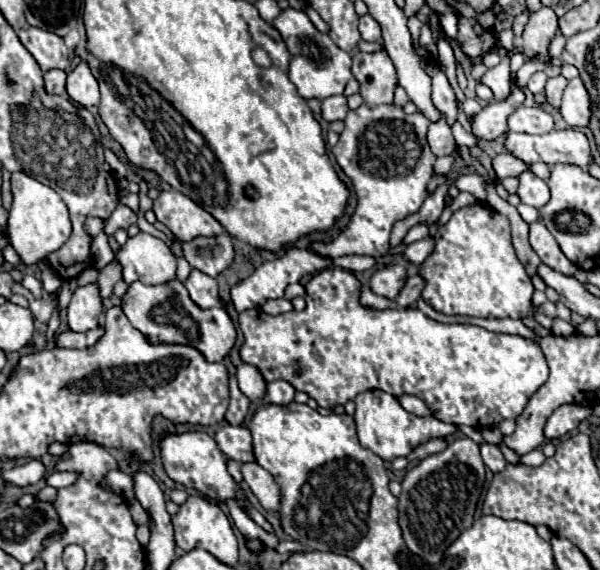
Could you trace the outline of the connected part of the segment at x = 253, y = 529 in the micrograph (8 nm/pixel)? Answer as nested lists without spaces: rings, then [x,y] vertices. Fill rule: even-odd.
[[[229,501],[227,503],[227,507],[231,509],[231,513],[233,513],[233,521],[235,521],[235,527],[243,533],[243,535],[249,535],[249,537],[257,537],[257,539],[261,539],[261,541],[265,541],[265,545],[267,547],[271,547],[271,549],[275,549],[277,545],[279,545],[279,539],[275,537],[275,535],[271,535],[271,533],[267,533],[267,531],[263,531],[255,521],[251,521],[245,513],[243,513],[243,509],[239,509],[239,505],[237,503],[233,503],[233,501]]]

